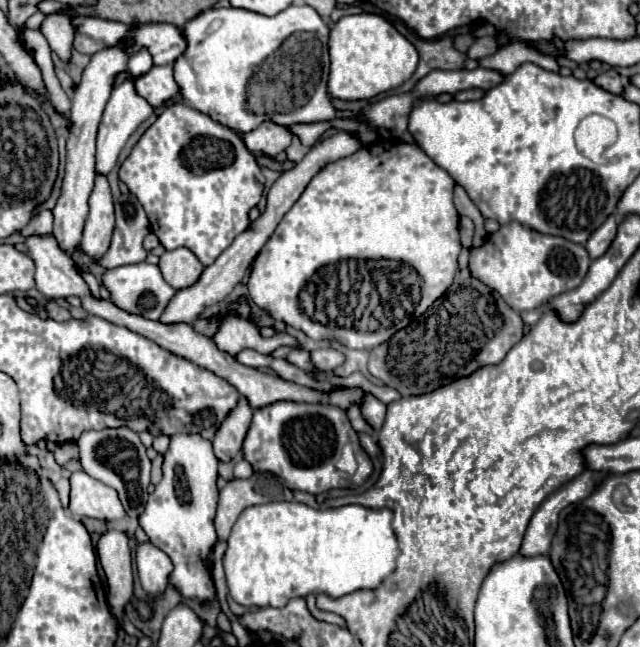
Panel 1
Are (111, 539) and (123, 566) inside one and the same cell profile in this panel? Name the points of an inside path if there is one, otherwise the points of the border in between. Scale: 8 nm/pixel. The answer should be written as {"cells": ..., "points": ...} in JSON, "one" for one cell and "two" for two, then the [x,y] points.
{"cells":"one","points":[[107,556]]}

